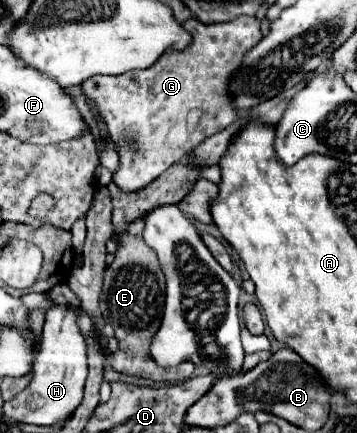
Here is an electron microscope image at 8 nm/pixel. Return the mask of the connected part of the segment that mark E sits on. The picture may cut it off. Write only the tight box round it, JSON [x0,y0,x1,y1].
[99,219,195,381]

